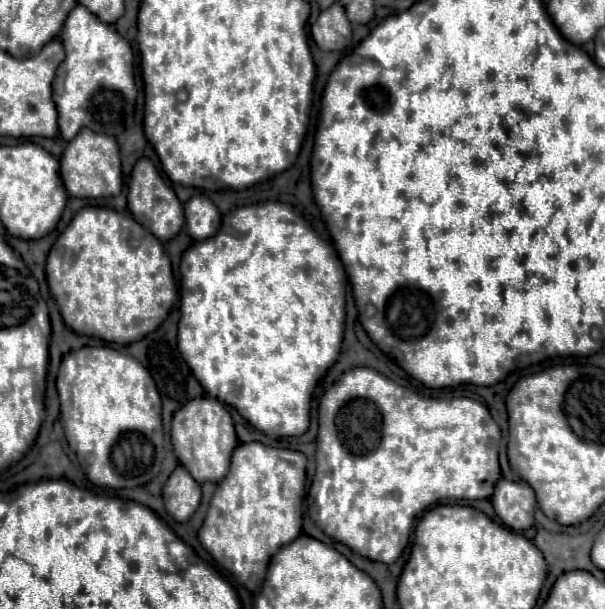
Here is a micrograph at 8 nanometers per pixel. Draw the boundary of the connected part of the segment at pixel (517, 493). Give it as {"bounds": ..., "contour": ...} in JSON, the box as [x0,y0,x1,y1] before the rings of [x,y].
{"bounds":[491,479,535,531],"contour":[[[501,479],[491,497],[495,513],[513,531],[525,531],[535,523],[535,493],[533,489],[519,481]]]}

